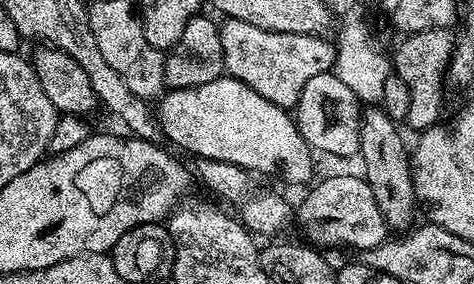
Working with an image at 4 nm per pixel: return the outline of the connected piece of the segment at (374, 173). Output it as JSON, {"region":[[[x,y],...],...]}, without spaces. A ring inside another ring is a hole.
{"region":[[[370,106],[361,113],[358,122],[358,151],[360,161],[366,167],[364,179],[372,186],[372,194],[376,194],[376,206],[380,206],[380,214],[384,214],[387,229],[409,229],[415,223],[414,204],[414,173],[412,156],[408,144],[402,141],[398,133],[399,125],[380,106]],[[367,111],[367,112],[366,112]],[[411,223],[411,224],[410,224]],[[410,224],[410,225],[409,225]]]}

